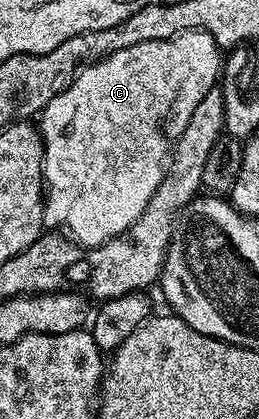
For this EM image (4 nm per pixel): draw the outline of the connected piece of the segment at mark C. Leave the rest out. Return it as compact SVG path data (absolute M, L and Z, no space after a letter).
M191 29L182 31L170 39L154 39L150 43L134 43L134 47L126 47L123 51L114 51L114 55L102 58L98 63L88 65L76 74L73 81L66 86L38 117L40 139L44 143L44 223L49 230L59 231L67 235L77 245L95 247L105 245L119 233L125 233L133 223L146 211L146 203L154 195L154 191L162 183L166 172L166 162L173 152L176 140L186 131L186 123L190 123L190 115L194 115L194 107L206 91L217 88L222 77L222 50L214 43L214 39L206 31Z

